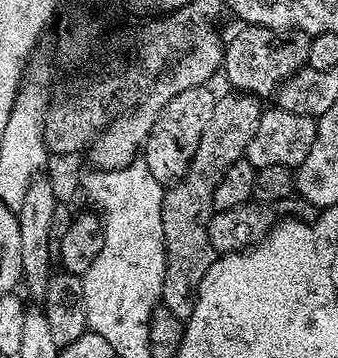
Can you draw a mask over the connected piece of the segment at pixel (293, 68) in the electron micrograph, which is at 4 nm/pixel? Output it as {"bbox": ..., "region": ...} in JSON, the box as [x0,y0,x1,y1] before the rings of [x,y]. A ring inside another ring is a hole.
{"bbox":[223,25,310,97],"region":[[[245,25],[240,29],[242,31],[223,47],[223,75],[229,78],[231,86],[238,87],[238,92],[254,97],[272,96],[290,75],[300,71],[309,62],[310,36],[300,33],[278,33],[266,27],[252,25]]]}

